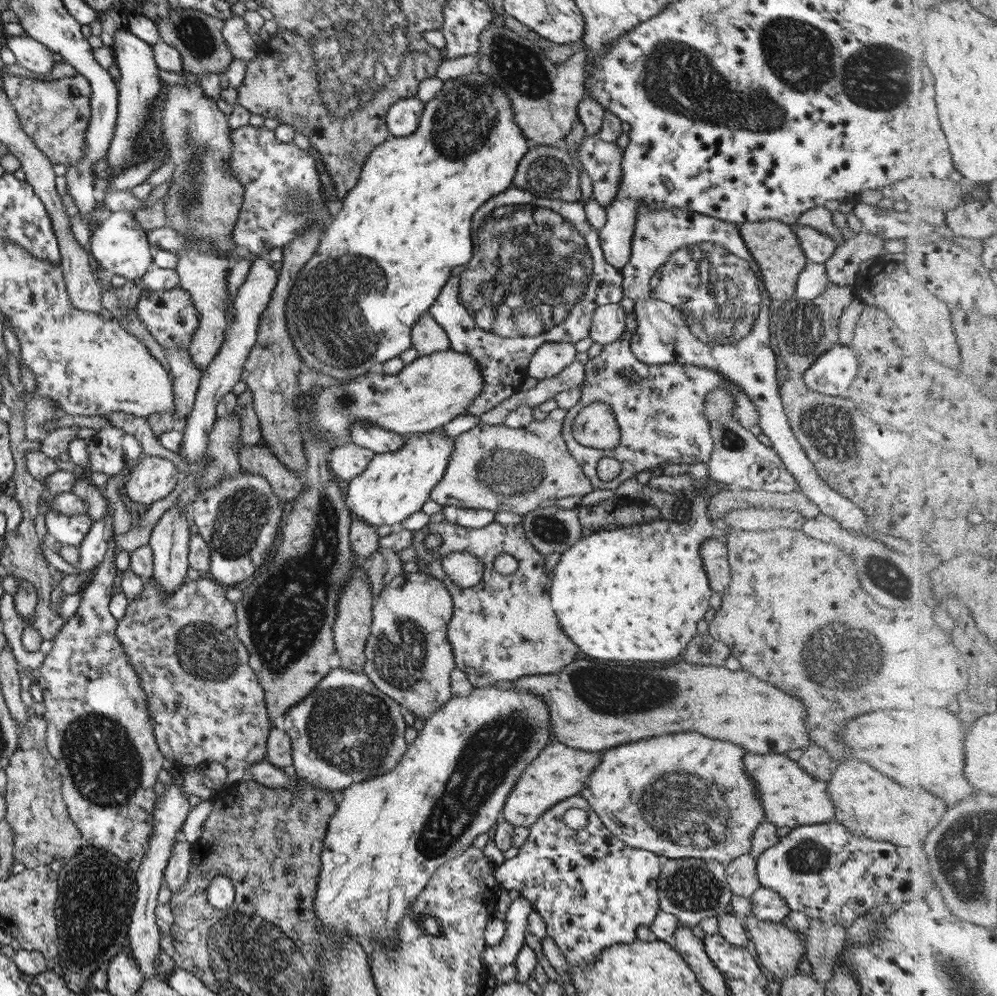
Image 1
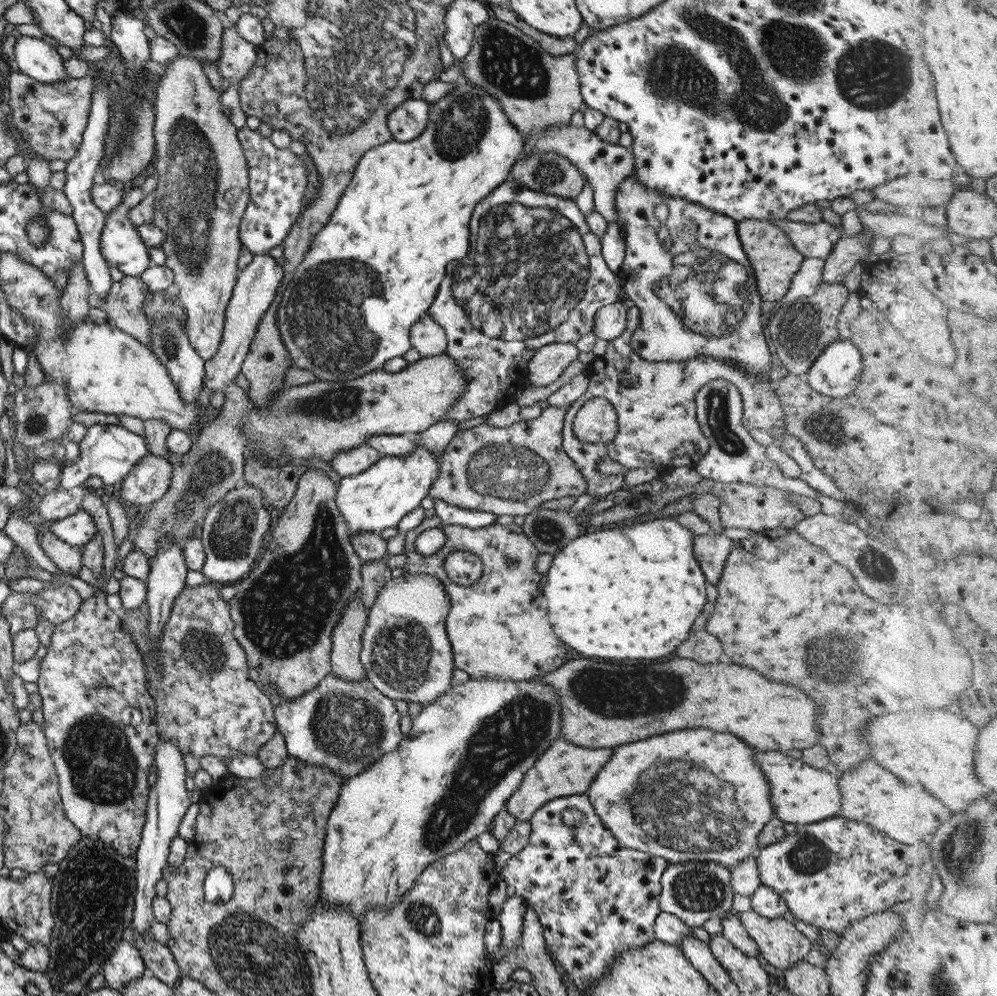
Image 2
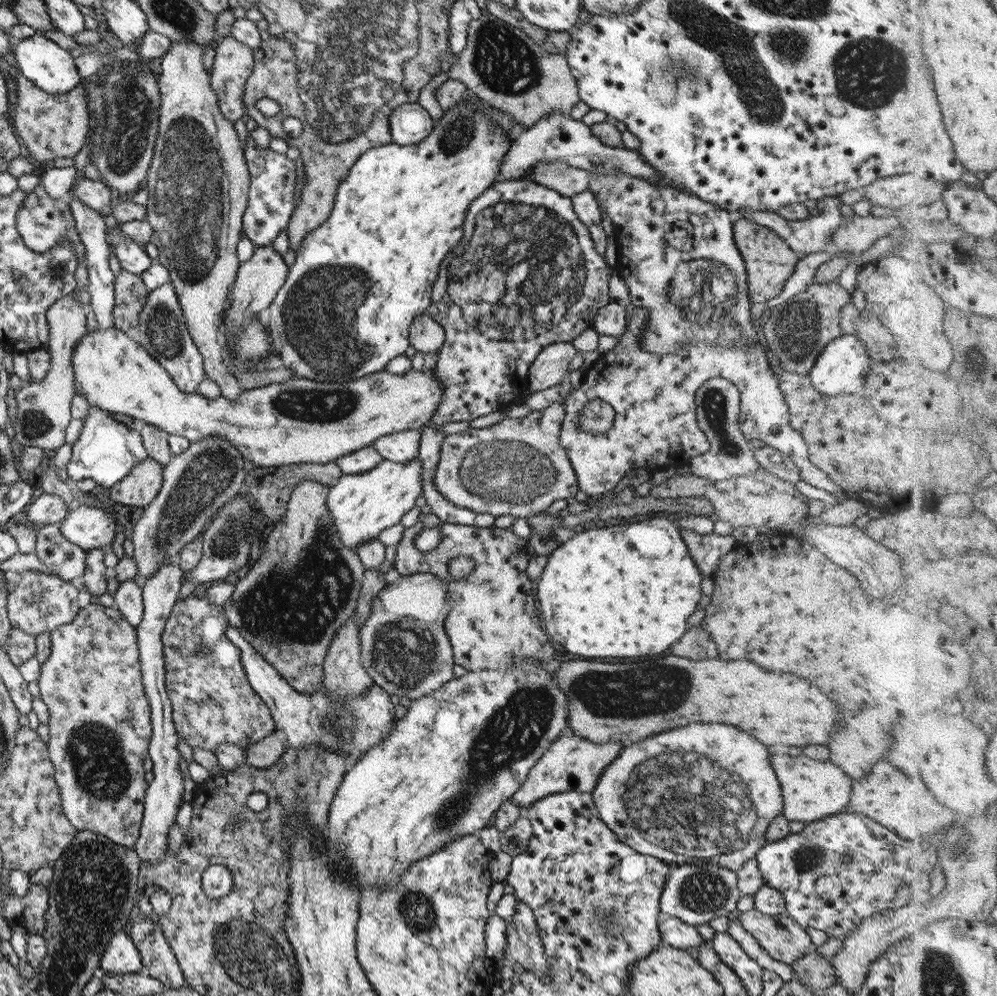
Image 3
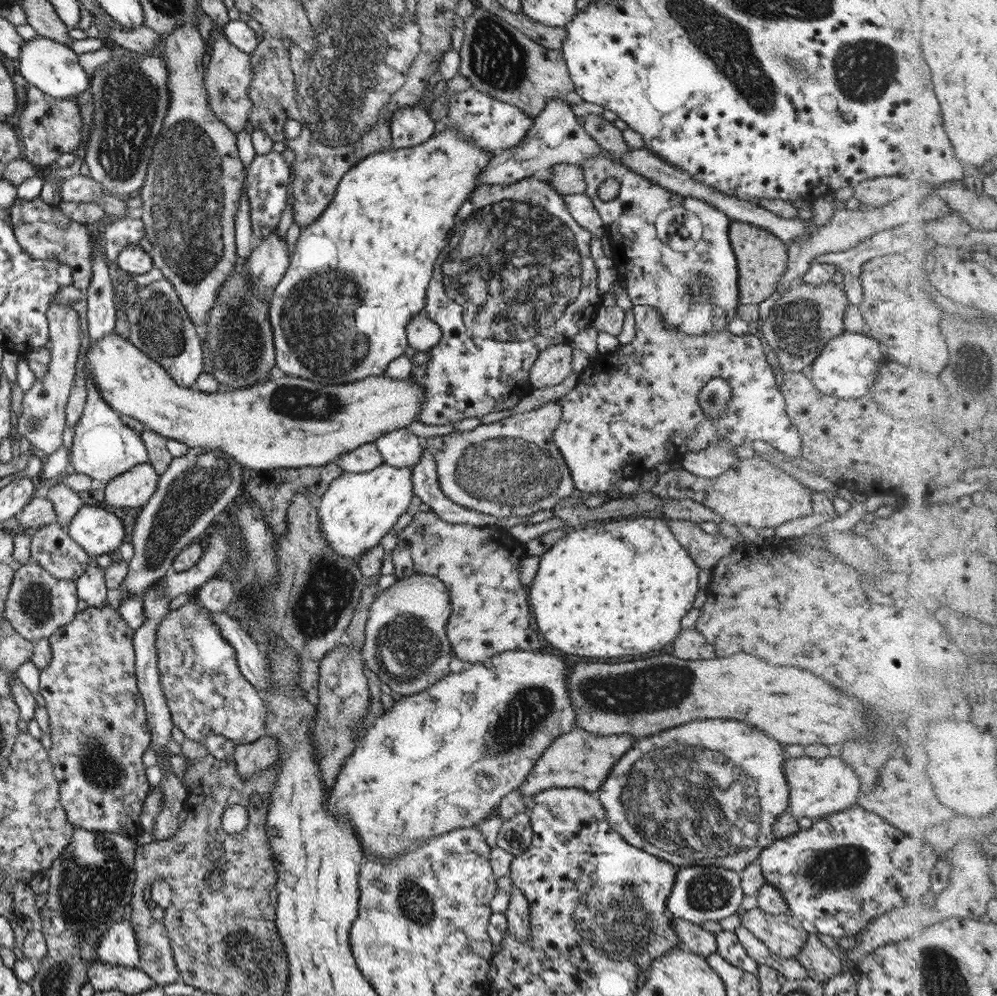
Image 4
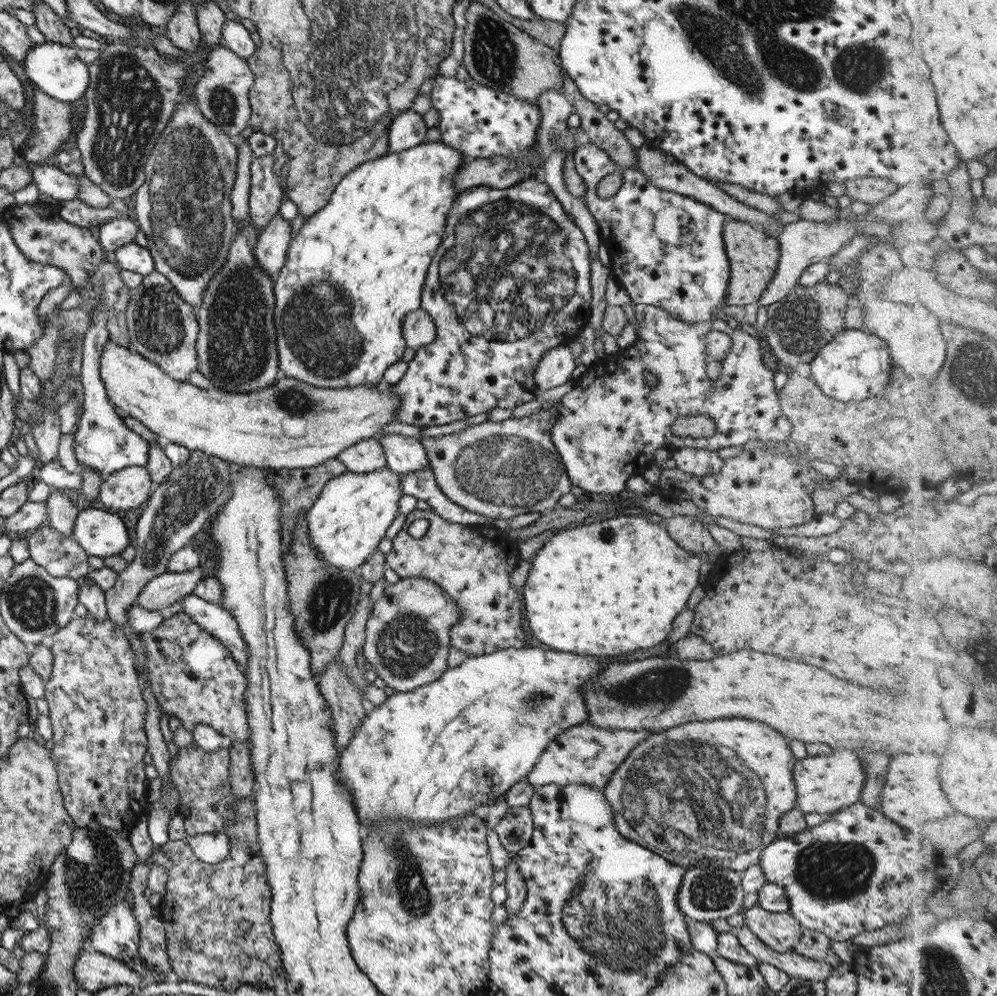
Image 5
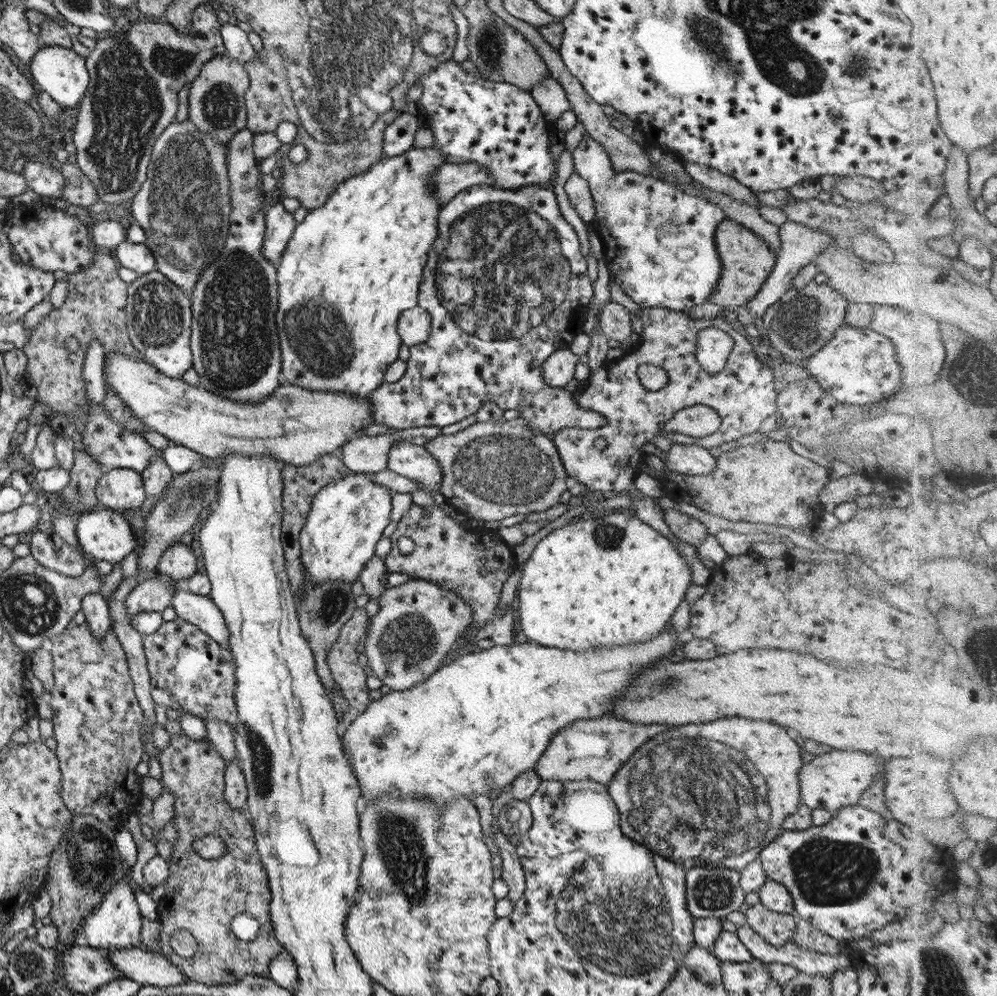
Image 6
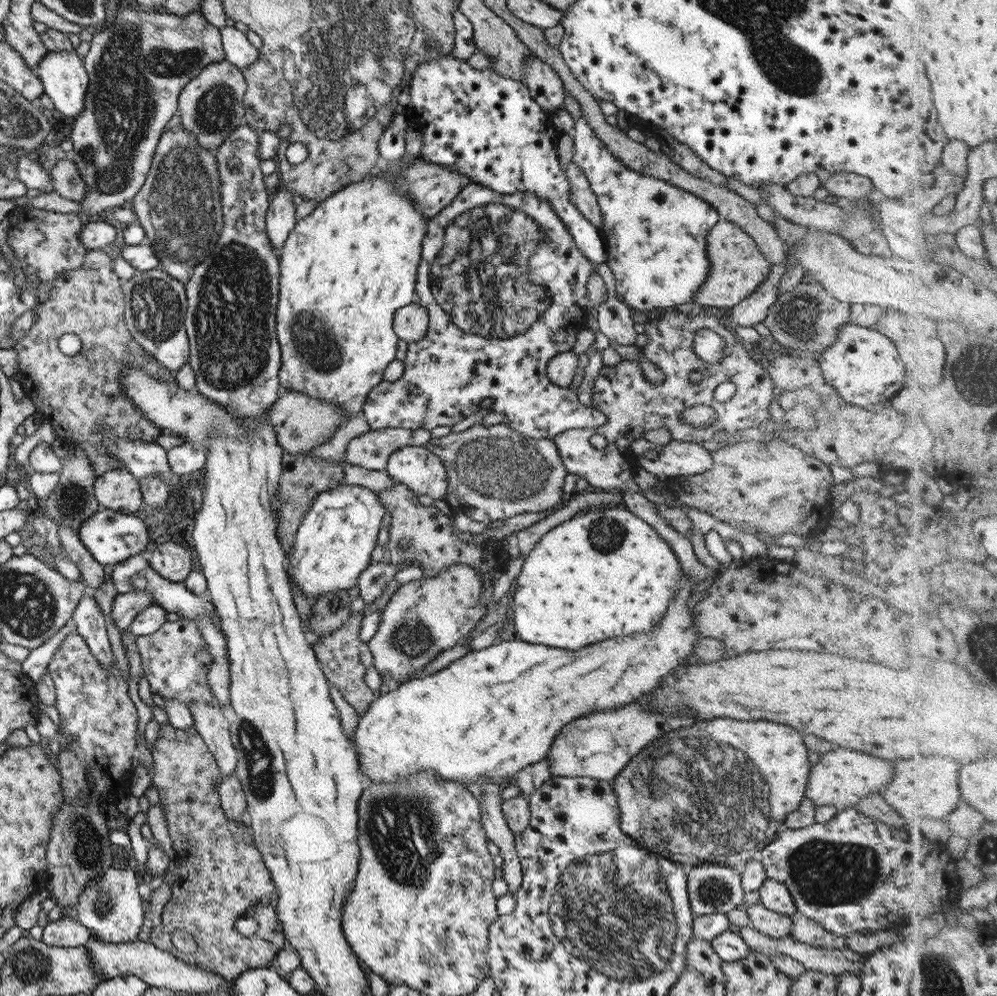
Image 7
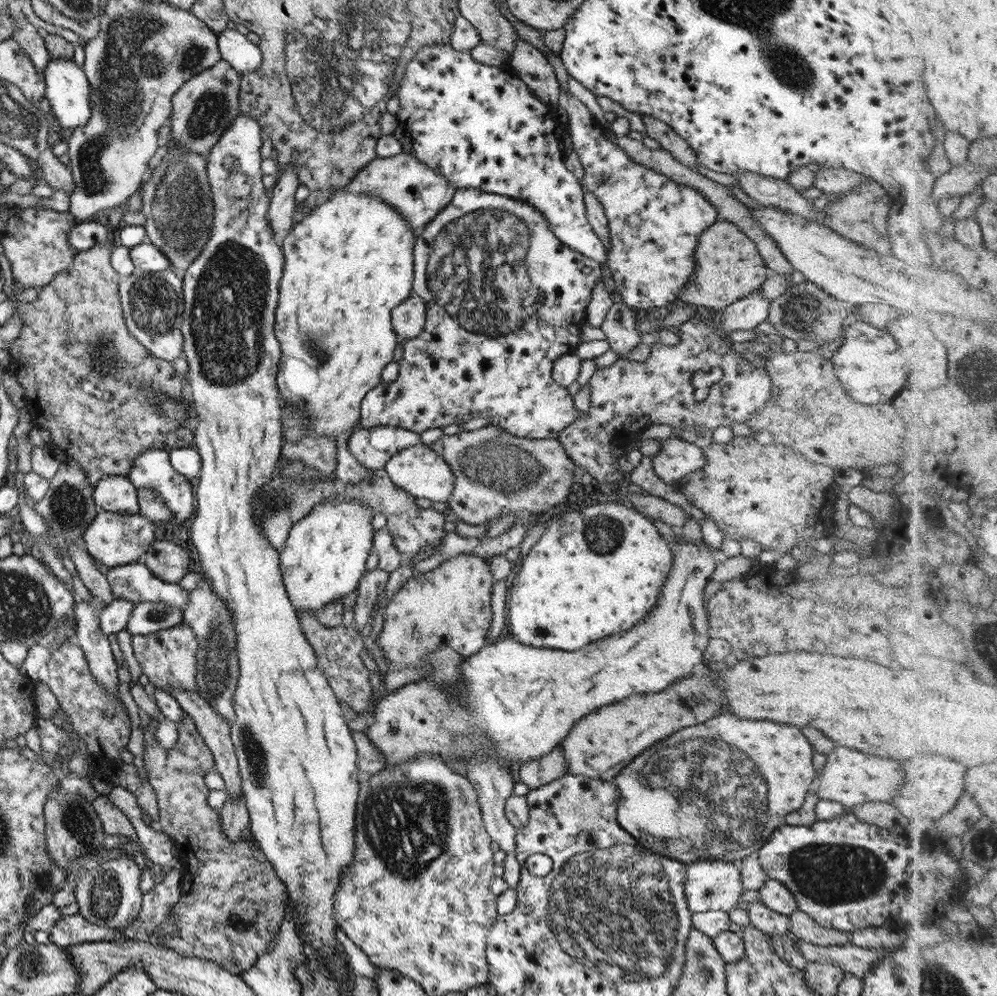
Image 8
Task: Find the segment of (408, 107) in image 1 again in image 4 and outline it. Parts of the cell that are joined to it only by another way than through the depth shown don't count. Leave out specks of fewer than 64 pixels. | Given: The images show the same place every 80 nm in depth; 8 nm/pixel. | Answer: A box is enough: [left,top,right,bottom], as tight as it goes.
[389,105,433,148]

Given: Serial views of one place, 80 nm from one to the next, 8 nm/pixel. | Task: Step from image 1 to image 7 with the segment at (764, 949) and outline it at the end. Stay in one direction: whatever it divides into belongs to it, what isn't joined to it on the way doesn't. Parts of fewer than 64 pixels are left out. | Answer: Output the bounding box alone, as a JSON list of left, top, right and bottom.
[744,900,792,939]

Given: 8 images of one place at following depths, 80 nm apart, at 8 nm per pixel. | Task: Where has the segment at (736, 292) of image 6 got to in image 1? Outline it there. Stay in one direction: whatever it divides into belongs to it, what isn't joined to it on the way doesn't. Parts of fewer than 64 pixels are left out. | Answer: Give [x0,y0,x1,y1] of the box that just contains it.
[737,219,807,302]

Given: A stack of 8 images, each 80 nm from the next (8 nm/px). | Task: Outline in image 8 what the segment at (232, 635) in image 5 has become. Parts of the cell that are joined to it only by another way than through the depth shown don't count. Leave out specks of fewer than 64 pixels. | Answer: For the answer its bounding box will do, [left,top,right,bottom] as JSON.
[106,561,188,610]

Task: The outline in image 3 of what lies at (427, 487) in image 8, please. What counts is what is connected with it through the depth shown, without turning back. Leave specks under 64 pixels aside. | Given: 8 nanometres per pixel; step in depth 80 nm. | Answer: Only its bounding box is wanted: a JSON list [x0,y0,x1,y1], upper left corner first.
[372,430,419,463]

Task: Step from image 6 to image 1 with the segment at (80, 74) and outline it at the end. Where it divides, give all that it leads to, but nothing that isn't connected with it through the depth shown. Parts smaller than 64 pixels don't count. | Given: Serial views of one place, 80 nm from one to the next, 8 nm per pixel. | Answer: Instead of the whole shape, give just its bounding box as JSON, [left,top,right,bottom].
[2,34,53,74]

